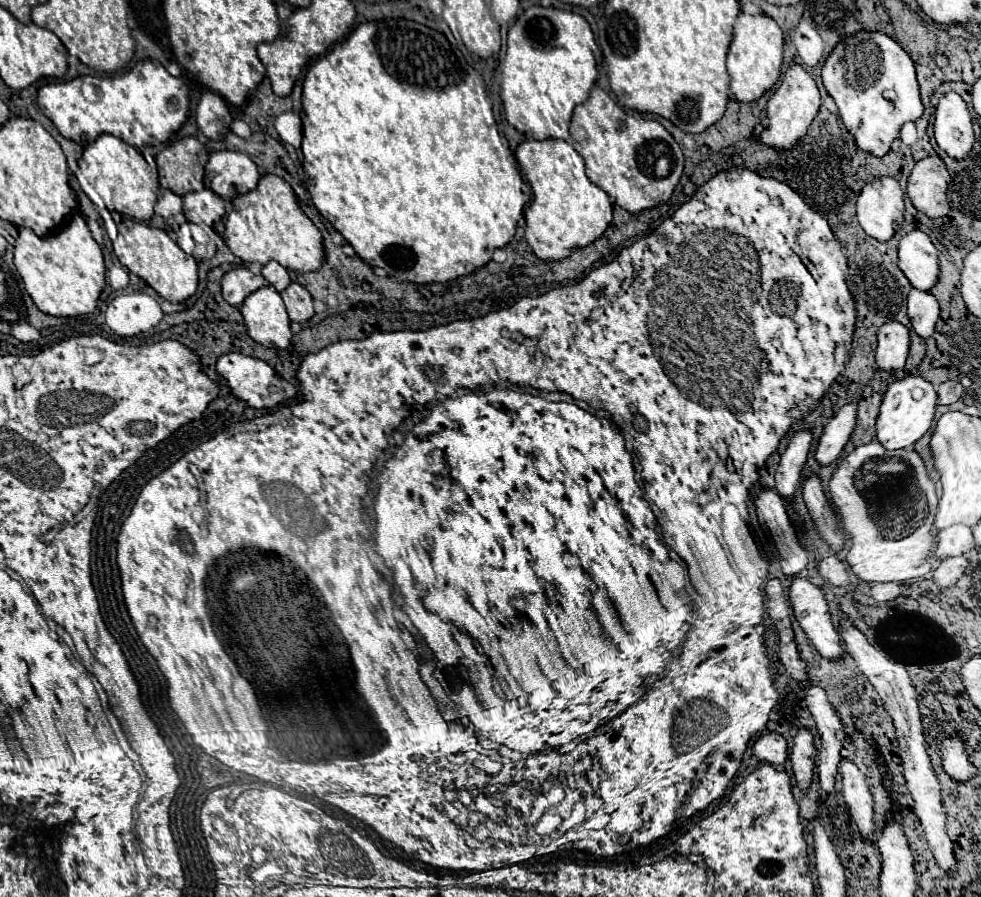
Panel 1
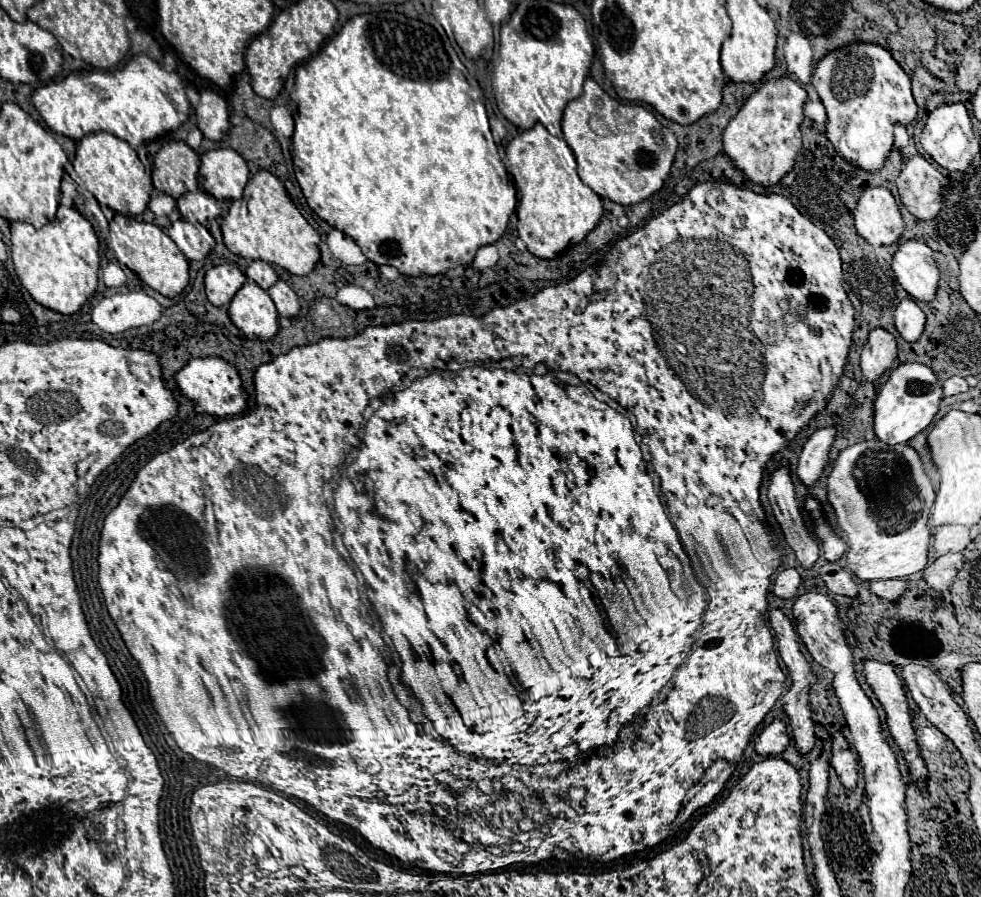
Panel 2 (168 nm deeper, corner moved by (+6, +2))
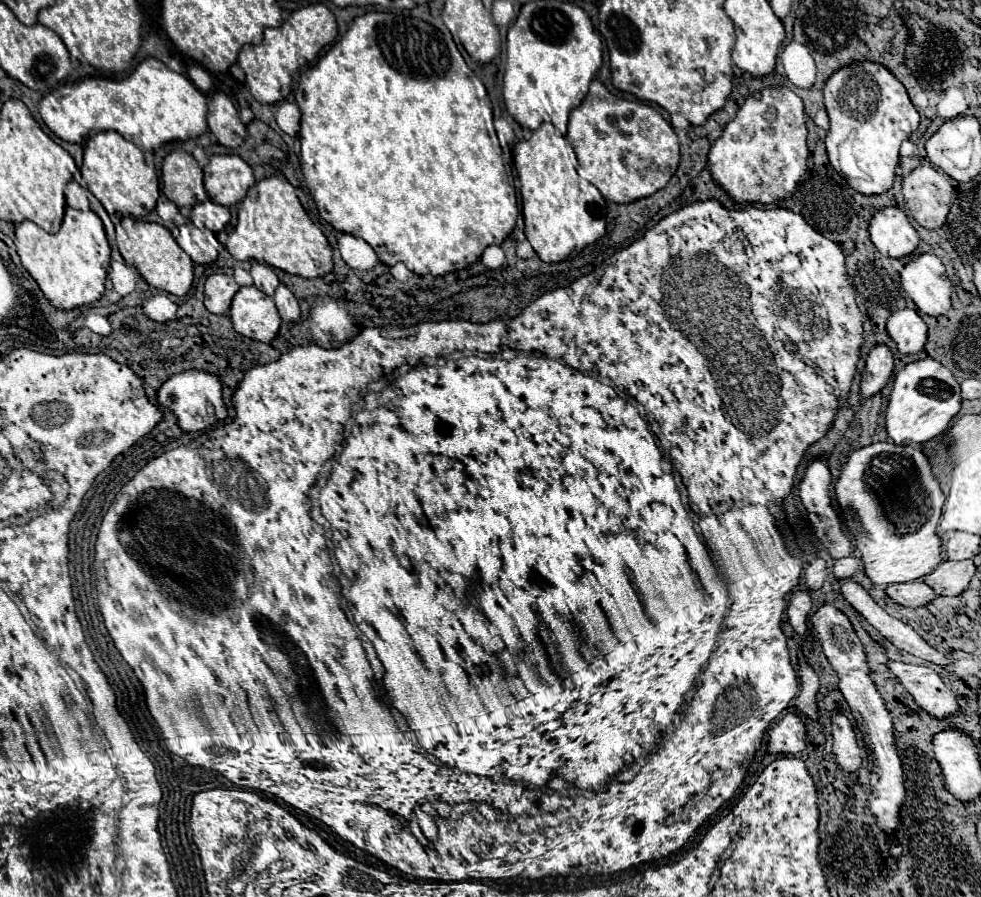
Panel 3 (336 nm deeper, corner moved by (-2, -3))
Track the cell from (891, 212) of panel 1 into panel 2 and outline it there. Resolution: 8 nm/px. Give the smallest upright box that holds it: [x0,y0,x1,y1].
[853,186,903,246]

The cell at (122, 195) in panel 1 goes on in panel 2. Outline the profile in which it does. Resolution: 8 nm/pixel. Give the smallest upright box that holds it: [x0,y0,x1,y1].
[73,132,153,222]

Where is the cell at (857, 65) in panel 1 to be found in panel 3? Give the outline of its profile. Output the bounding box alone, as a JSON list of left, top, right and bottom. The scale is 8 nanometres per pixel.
[825,61,919,195]

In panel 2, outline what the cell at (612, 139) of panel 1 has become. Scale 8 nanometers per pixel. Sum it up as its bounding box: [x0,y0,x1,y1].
[563,80,677,206]

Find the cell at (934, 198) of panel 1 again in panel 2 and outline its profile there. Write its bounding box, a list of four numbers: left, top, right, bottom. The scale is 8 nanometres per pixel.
[897,154,943,220]

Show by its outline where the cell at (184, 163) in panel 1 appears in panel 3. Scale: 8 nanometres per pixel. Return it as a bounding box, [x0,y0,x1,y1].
[163,151,207,209]

